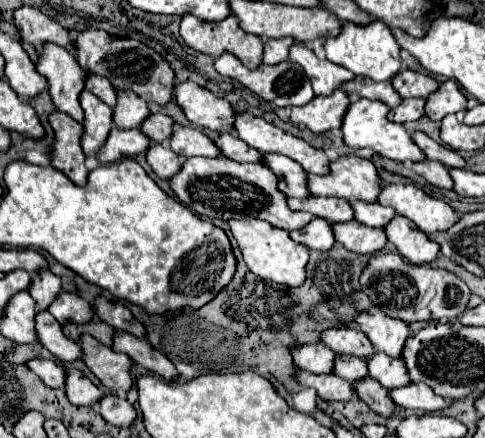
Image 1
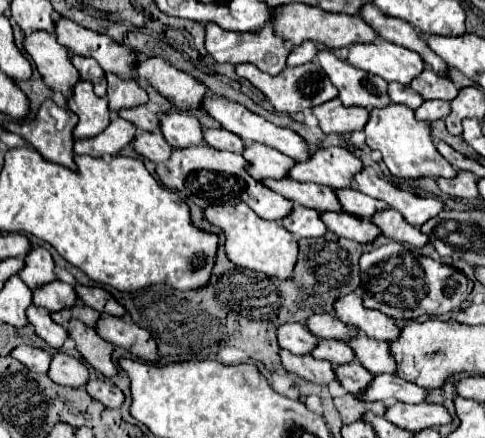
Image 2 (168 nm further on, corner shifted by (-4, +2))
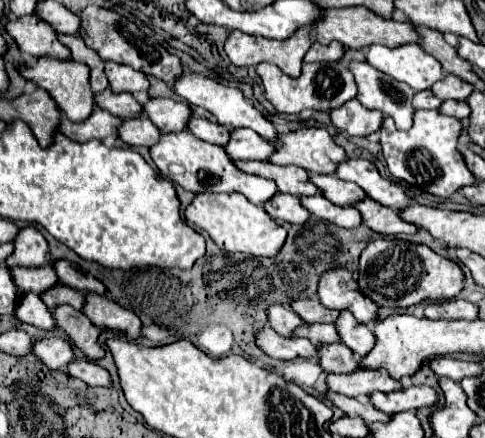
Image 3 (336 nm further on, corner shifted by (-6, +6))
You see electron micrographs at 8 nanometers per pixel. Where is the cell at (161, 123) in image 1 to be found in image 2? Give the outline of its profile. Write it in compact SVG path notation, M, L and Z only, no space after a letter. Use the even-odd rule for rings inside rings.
M146 106L120 110L118 116L132 122L142 132L158 132L160 130L160 116L156 112L152 112L152 110L148 110Z

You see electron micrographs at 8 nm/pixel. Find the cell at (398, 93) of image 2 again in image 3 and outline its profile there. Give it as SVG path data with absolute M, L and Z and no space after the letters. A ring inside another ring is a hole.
M424 90L414 96L414 106L416 110L438 110L442 106L442 100L436 98L430 90Z

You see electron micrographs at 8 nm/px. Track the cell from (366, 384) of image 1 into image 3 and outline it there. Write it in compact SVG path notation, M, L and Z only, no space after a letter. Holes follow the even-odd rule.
M342 342L318 346L318 356L320 356L318 362L326 374L330 374L330 372L348 374L358 368L358 360L354 358L352 350L348 346L344 346Z

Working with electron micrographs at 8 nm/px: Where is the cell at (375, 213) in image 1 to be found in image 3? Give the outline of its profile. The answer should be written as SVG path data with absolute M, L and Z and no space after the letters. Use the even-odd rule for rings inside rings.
M310 174L310 182L322 190L322 194L340 206L350 206L352 202L364 198L364 190L356 186L354 182L344 182L336 176L326 176L326 174Z

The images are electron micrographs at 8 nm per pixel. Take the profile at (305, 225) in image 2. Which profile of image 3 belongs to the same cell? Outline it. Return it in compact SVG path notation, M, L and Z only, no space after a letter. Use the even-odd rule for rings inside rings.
M276 192L274 198L266 200L262 204L262 208L274 218L274 220L280 220L280 222L290 222L290 224L304 224L310 214L308 210L304 210L304 206L300 206L300 200L292 194L282 194L282 192Z

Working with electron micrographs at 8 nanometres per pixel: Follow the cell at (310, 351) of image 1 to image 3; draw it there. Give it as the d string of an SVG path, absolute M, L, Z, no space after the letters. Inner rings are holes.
M272 304L272 306L268 306L268 324L270 324L278 334L288 336L288 334L292 334L292 330L294 330L296 326L302 324L302 320L300 320L300 316L296 316L296 314L292 312L290 306Z

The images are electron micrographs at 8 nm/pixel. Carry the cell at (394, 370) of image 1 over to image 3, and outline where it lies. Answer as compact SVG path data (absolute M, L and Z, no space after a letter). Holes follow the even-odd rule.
M342 310L338 320L334 322L338 334L340 334L340 340L354 352L354 354L368 354L368 350L372 350L376 338L372 334L372 330L366 326L366 324L360 324L352 312L348 310Z

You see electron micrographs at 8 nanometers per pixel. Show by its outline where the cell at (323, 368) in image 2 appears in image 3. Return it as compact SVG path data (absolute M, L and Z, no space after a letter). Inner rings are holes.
M262 326L254 336L256 346L272 356L282 360L294 360L294 358L316 358L316 346L312 346L306 338L288 336L282 338L278 332L274 332L270 326Z

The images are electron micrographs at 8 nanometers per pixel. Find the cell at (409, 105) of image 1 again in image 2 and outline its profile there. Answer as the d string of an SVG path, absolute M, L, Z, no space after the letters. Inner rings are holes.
M424 100L422 106L418 106L418 108L414 110L414 116L416 116L418 120L430 122L430 120L444 118L448 112L450 112L448 102L444 102L444 100Z

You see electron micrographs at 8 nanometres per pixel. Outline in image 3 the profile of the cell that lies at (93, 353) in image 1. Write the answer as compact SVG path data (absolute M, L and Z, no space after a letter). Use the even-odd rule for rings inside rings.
M56 306L54 310L54 320L56 326L62 328L70 340L90 358L90 360L100 360L104 358L104 350L98 344L98 334L100 330L84 316L80 310L74 310L72 306Z

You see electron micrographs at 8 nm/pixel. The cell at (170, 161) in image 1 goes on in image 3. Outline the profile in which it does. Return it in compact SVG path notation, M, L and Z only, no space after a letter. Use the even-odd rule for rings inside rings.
M140 116L140 118L124 120L118 126L118 136L128 146L146 146L146 148L150 148L160 138L160 130L150 122L150 118Z

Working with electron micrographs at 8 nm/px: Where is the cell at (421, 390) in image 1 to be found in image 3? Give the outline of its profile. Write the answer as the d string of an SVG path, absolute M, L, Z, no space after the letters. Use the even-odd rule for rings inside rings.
M358 368L350 374L328 374L326 384L330 390L352 398L360 394L370 394L372 390L392 392L402 388L400 382L388 378L386 370L368 370L368 368Z

